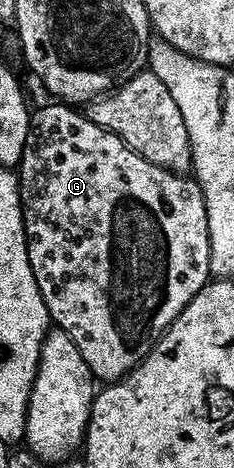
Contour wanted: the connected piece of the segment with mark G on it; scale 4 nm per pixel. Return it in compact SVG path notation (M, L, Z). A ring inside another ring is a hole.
M50 103L54 105L42 105L36 108L30 114L30 130L26 136L24 143L24 151L22 159L17 166L18 175L18 194L22 200L22 222L24 223L24 235L26 236L26 246L28 247L28 263L32 263L32 275L36 275L36 287L40 287L40 295L44 299L44 303L50 312L50 320L59 329L63 329L72 339L72 343L76 343L76 347L80 347L80 355L84 355L84 363L88 363L88 367L94 372L95 378L102 383L113 383L121 381L126 374L138 366L138 364L150 354L150 349L158 342L159 337L165 333L166 329L178 318L180 311L184 311L184 307L206 286L207 281L211 280L210 271L210 240L208 239L208 215L206 214L206 204L204 203L204 195L199 187L197 180L193 176L173 173L164 167L160 167L156 163L148 163L148 159L144 159L140 155L136 155L136 151L132 151L126 144L116 136L115 133L109 133L104 127L100 127L96 123L90 121L89 116L77 113L77 108L71 107L66 103Z

